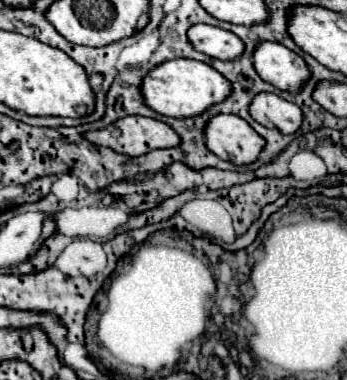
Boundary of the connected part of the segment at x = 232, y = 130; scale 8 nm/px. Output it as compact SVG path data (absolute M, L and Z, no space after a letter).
M219 114L205 128L207 148L237 166L251 164L265 148L265 140L239 116Z

